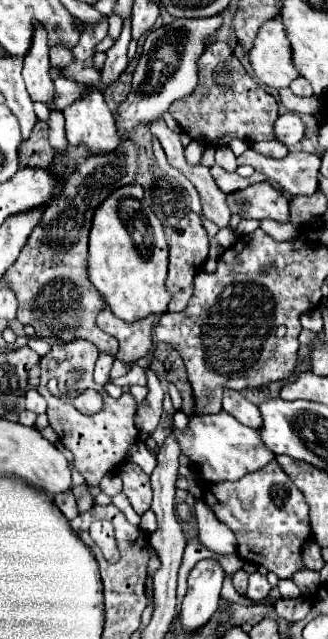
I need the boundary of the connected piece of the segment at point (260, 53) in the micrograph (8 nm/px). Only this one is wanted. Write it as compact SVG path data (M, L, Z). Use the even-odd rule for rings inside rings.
M271 19L259 29L255 45L249 53L249 61L261 83L273 89L283 89L299 77L291 55L293 51L285 25L279 19Z

